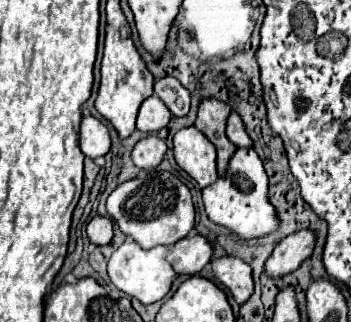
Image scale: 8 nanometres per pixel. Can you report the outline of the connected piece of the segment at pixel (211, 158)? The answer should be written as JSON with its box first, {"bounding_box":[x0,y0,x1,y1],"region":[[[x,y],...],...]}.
{"bounding_box":[174,126,218,188],"region":[[[194,126],[182,128],[174,134],[174,158],[176,164],[200,184],[200,188],[210,186],[218,178],[216,150]]]}

